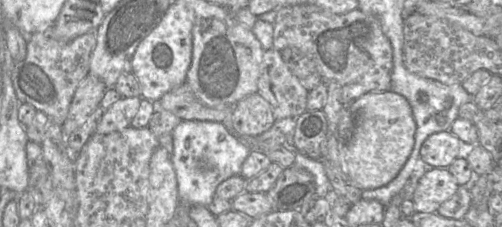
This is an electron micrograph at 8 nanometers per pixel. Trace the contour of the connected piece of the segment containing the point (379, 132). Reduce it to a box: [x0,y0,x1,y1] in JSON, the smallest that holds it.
[343,90,416,190]

